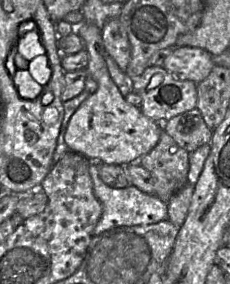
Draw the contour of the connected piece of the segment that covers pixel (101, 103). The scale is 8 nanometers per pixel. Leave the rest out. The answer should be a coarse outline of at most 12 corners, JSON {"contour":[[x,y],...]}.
{"contour":[[75,27],[98,84],[74,112],[70,151],[138,163],[163,123],[129,104],[110,77],[102,29]]}

